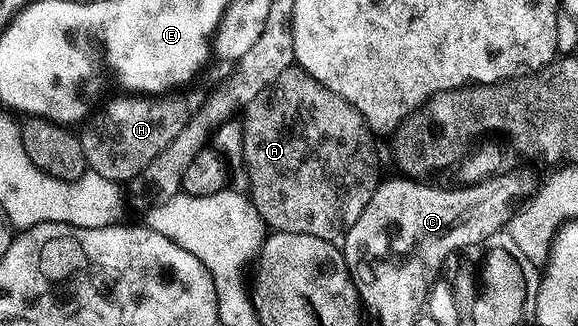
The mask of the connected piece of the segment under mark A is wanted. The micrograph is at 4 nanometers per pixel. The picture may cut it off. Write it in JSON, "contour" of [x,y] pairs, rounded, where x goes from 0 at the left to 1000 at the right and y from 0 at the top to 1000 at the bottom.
{"contour":[[[509,199],[419,337],[419,365],[417,482],[431,567],[427,598],[460,699],[571,739],[595,724],[656,564],[647,423],[626,356]]]}

